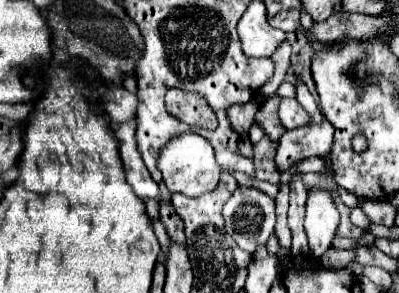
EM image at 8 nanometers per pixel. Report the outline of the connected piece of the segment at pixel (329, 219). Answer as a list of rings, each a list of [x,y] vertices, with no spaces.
[[[321,186],[309,188],[305,210],[305,232],[309,238],[309,250],[315,258],[321,258],[323,252],[329,250],[337,226],[339,226],[339,212],[335,208],[331,192]]]

